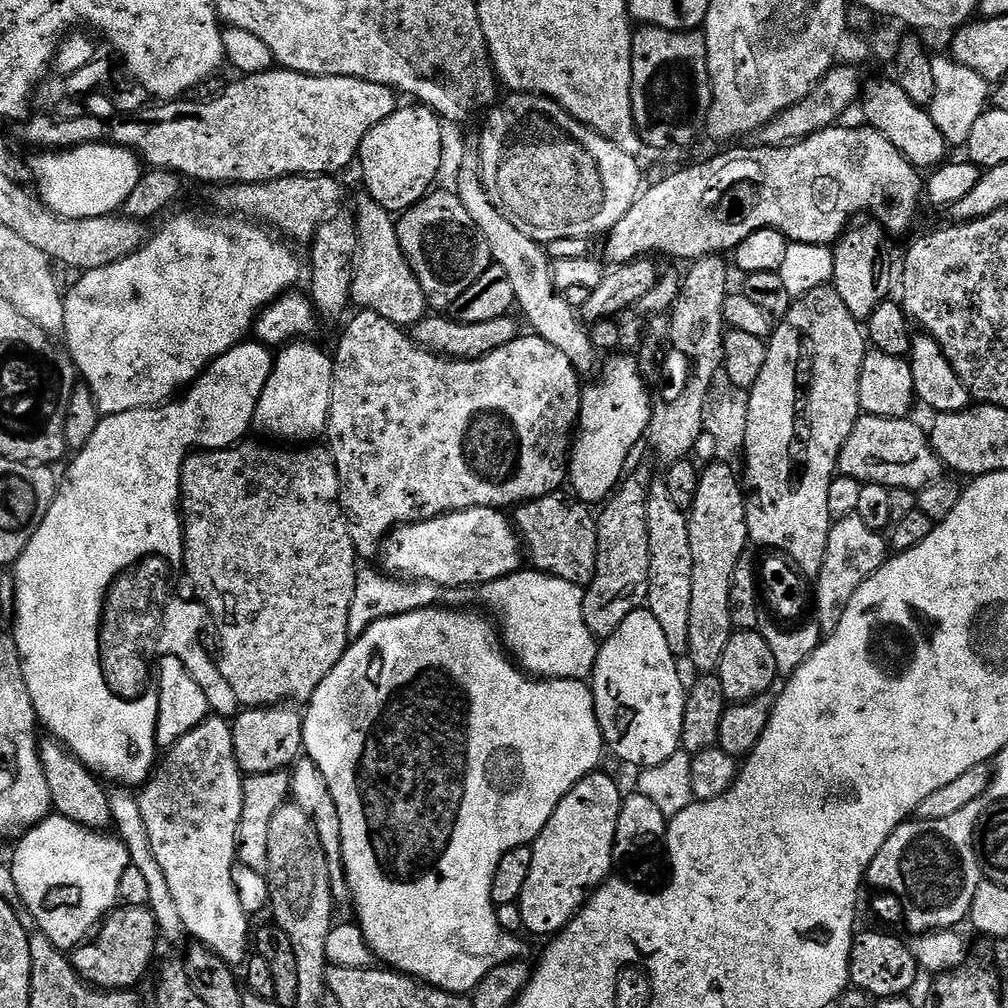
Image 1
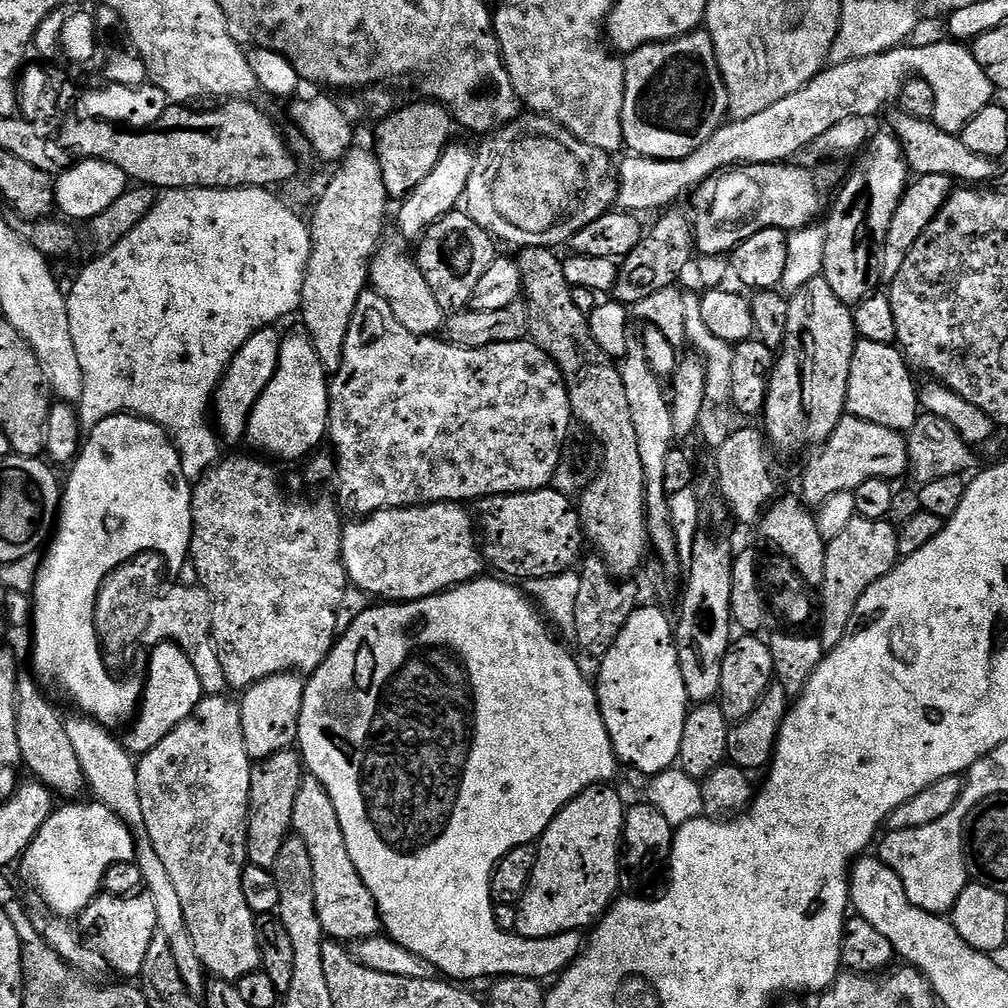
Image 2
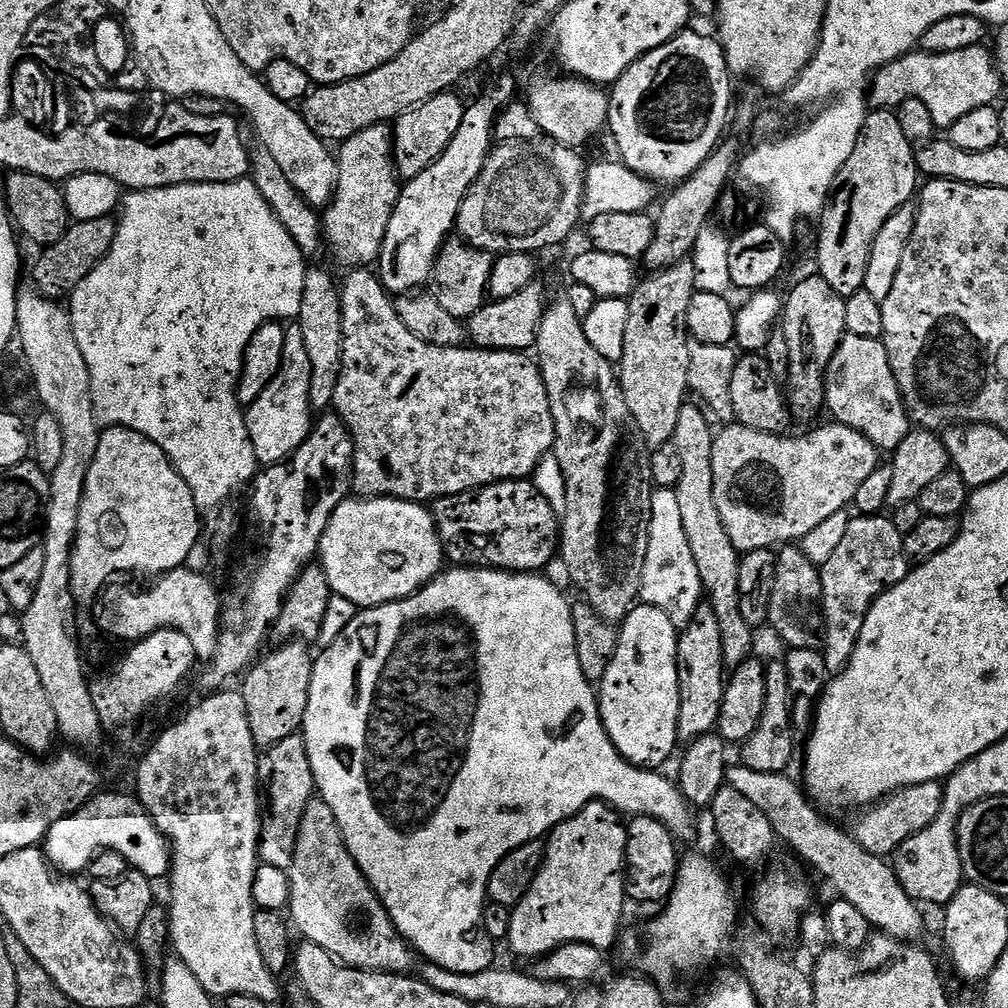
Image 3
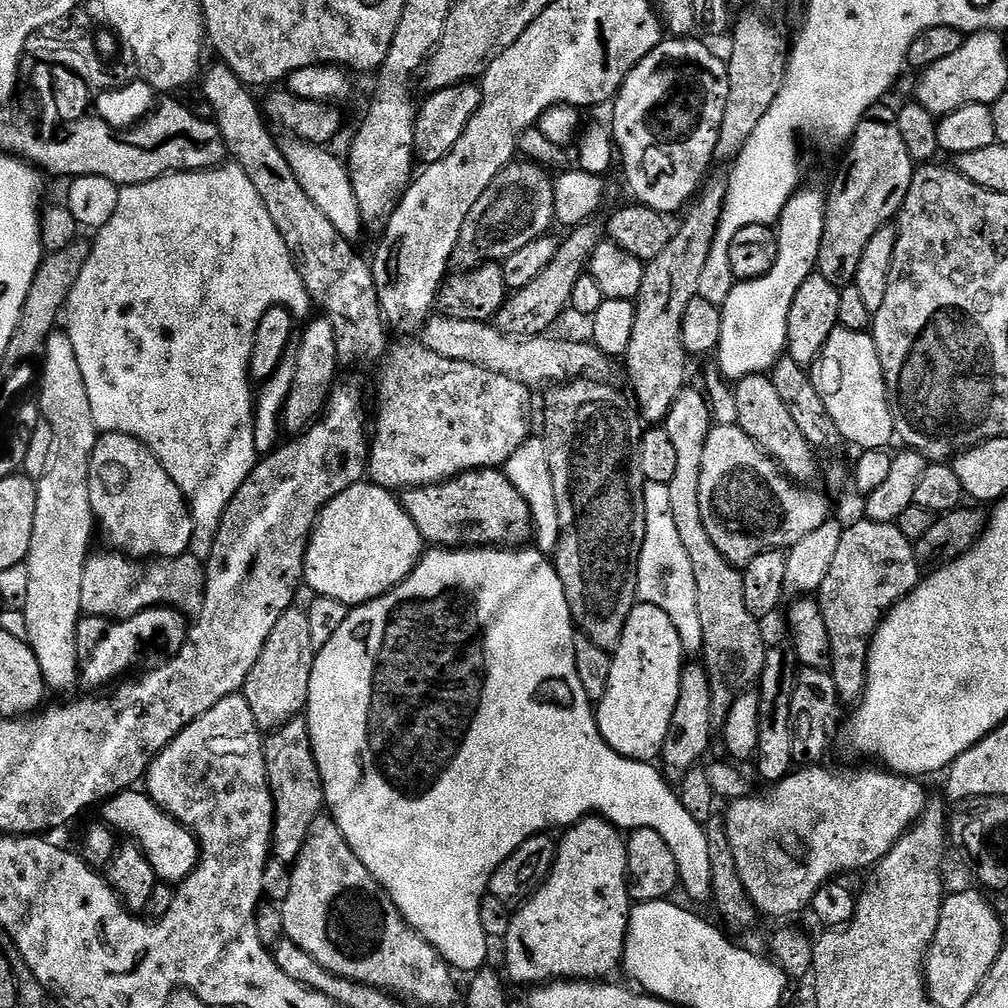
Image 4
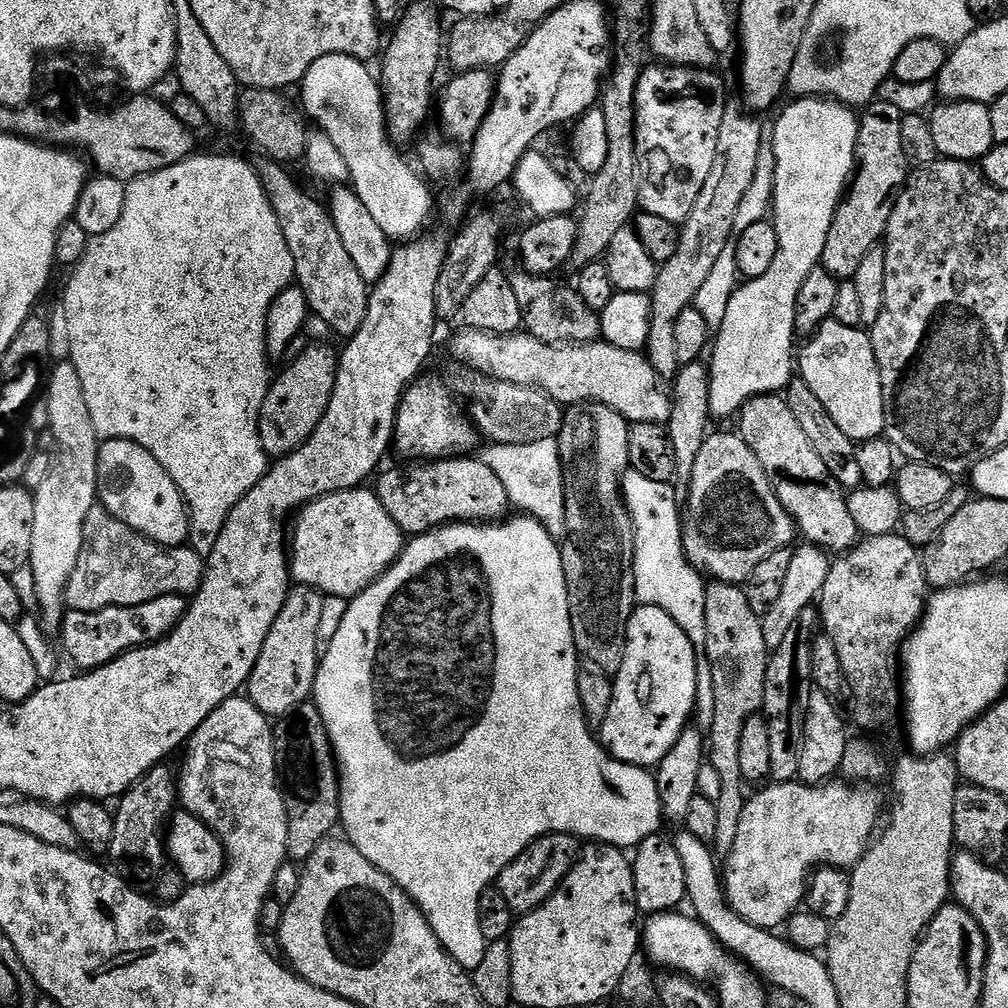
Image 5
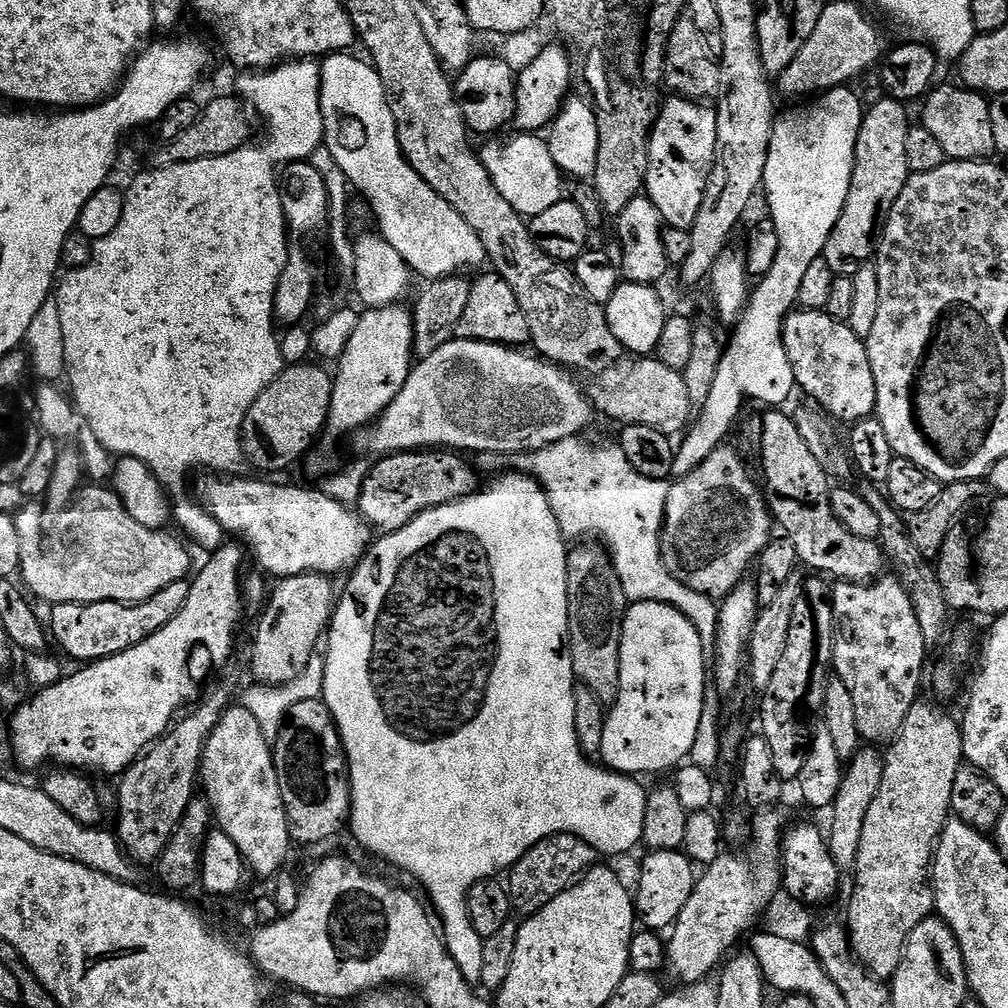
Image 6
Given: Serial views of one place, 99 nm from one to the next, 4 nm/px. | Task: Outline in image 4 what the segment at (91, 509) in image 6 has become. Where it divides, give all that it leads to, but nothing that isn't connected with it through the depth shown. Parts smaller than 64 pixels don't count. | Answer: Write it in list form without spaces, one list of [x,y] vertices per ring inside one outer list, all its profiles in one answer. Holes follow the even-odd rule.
[[[112,550],[105,553],[105,556],[89,555],[86,562],[86,570],[82,574],[83,615],[125,620],[147,608],[177,608],[185,614],[195,614],[202,610],[205,561],[191,554],[133,558]]]

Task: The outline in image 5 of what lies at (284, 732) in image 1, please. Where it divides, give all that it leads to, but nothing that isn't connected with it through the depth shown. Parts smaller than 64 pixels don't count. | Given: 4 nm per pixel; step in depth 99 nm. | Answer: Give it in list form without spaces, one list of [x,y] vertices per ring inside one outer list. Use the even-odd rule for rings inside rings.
[[[296,586],[291,589],[282,606],[278,610],[278,618],[274,618],[274,626],[270,626],[270,634],[266,634],[266,642],[262,642],[262,654],[258,654],[258,662],[250,674],[246,685],[247,699],[264,716],[279,718],[288,716],[299,704],[305,703],[313,695],[316,687],[316,669],[320,666],[322,649],[318,642],[318,621],[322,614],[324,596],[315,588]]]

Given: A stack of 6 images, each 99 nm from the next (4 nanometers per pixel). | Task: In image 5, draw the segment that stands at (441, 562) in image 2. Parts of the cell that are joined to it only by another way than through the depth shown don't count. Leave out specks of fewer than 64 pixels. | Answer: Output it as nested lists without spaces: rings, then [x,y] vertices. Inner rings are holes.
[[[361,486],[351,488],[345,492],[335,492],[329,496],[323,496],[317,500],[313,500],[311,504],[304,505],[299,509],[298,515],[295,517],[296,529],[290,532],[290,576],[297,585],[306,588],[315,588],[317,592],[324,596],[342,596],[345,598],[354,598],[358,593],[365,592],[371,584],[377,580],[385,570],[394,563],[400,556],[406,543],[406,533],[400,529],[398,522],[394,522],[394,518],[390,518],[390,514],[386,514],[386,508],[382,506],[382,502],[376,497],[375,491],[371,487]]]

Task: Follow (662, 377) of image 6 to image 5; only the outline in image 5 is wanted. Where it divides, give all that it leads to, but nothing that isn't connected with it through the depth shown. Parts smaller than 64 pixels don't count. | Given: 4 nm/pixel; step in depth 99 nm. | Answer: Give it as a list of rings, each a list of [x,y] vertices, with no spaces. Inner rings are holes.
[[[527,331],[511,332],[508,336],[499,336],[493,332],[466,332],[455,333],[452,340],[452,356],[457,365],[472,368],[483,376],[490,376],[494,380],[502,380],[530,386],[542,390],[552,396],[562,406],[574,404],[601,404],[610,406],[629,425],[634,424],[664,424],[670,418],[672,397],[665,381],[656,373],[654,366],[648,361],[643,351],[622,350],[618,346],[605,342],[590,344],[547,344],[538,338],[528,335]]]

